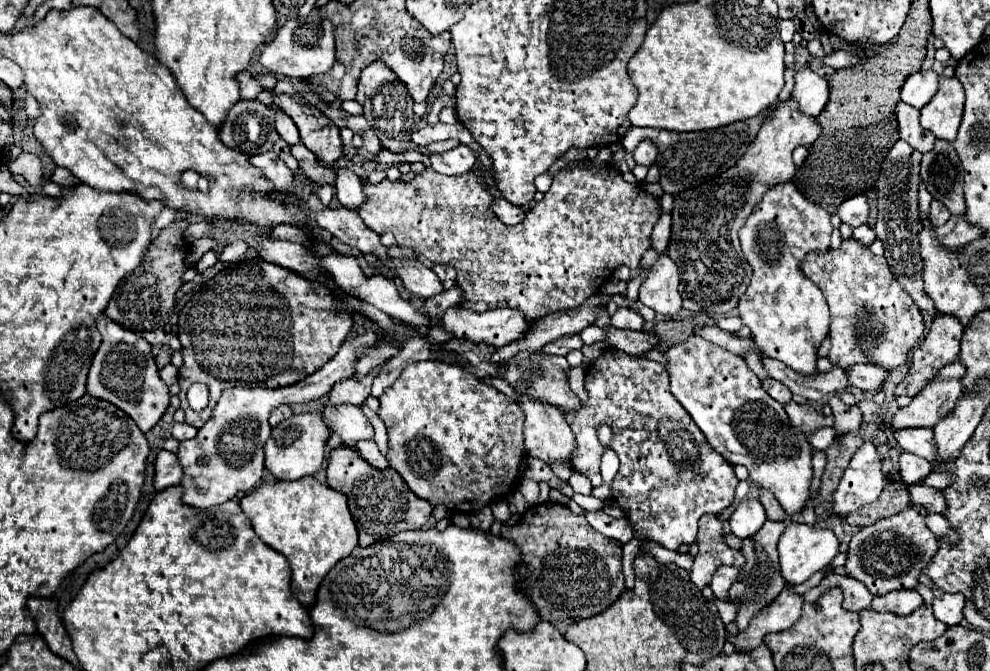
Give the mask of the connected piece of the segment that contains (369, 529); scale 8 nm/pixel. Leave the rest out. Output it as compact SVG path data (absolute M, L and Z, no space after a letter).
M342 445L342 447L332 449L328 469L326 469L326 483L334 491L340 491L348 497L348 509L358 527L362 547L368 547L376 541L388 539L408 529L422 529L428 517L432 515L432 505L416 497L394 469L372 467L352 447Z

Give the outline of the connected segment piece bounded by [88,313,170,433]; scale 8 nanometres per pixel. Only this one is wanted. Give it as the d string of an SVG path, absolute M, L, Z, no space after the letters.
M104 313L96 319L96 327L102 333L102 343L88 373L88 393L122 409L136 421L140 431L146 433L162 419L162 415L170 407L170 391L158 375L152 347L148 341L108 319Z

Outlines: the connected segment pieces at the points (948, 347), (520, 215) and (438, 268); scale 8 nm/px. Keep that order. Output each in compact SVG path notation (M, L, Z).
M936 315L932 327L930 327L930 333L926 335L926 339L914 349L912 353L912 361L910 361L910 367L908 367L908 373L904 377L904 381L896 387L896 395L906 395L906 397L916 397L920 393L920 389L948 363L956 361L958 359L958 353L960 353L960 341L962 341L962 333L964 333L964 327L960 325L960 321L956 317L950 317L950 315Z
M494 199L492 201L492 211L496 213L498 219L504 221L504 225L516 225L524 219L524 211L512 203L508 203L506 199Z
M432 265L432 271L438 275L444 289L450 289L456 285L456 273L450 269L450 265Z

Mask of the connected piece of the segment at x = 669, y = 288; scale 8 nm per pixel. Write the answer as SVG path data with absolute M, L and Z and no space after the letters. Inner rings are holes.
M662 253L652 265L648 277L642 281L638 299L658 315L672 317L682 309L678 283L678 265L666 253Z

